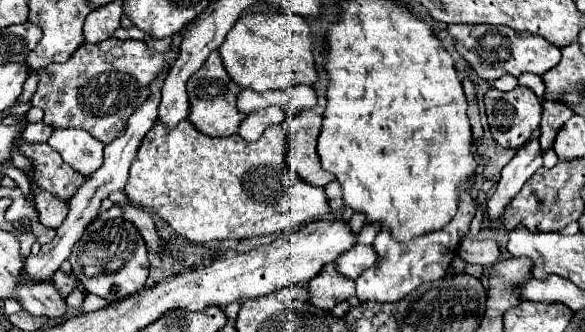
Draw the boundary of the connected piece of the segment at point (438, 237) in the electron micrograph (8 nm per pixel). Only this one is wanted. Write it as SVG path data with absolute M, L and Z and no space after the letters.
M461 192L459 194L459 206L457 206L457 214L453 216L453 220L443 226L437 232L425 234L425 236L417 236L411 238L407 242L399 242L391 236L391 232L387 228L381 228L381 232L377 234L377 238L373 240L373 248L377 252L377 262L373 268L365 270L357 280L357 296L359 300L367 302L397 302L401 298L405 298L411 290L415 290L419 284L423 282L431 282L431 280L439 280L445 276L447 266L451 264L451 256L457 250L457 242L459 238L463 238L469 232L469 222L475 214L475 198L471 196L471 192Z

